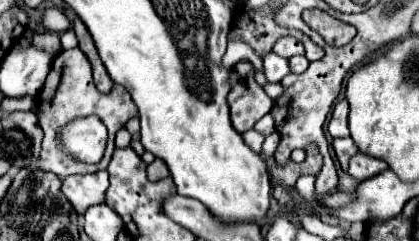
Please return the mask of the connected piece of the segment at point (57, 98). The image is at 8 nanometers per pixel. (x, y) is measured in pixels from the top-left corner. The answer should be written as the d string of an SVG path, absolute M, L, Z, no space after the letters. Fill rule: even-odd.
M69 49L69 51L61 51L57 61L53 61L53 67L51 67L51 73L47 75L47 81L41 89L41 93L37 95L37 117L39 117L39 125L43 129L43 143L41 143L41 159L39 159L39 169L41 171L49 171L49 173L55 173L59 179L65 179L69 175L85 175L85 173L97 173L101 169L107 169L107 163L113 155L113 149L115 149L115 133L119 129L125 127L125 123L133 117L137 117L137 107L135 103L131 101L131 95L127 93L125 87L121 85L113 85L113 89L109 93L101 93L93 79L91 79L91 73L89 73L89 61L85 57L85 53L81 53L81 49ZM55 73L59 73L59 83L57 83L57 89L55 93L51 95L51 85L55 85ZM87 115L97 115L105 127L109 129L109 139L107 139L107 149L105 149L105 155L99 163L95 165L85 165L85 163L77 163L73 159L65 159L59 151L57 151L57 145L55 145L55 133L59 131L59 127L63 123L67 123L69 119L73 117L87 117Z

